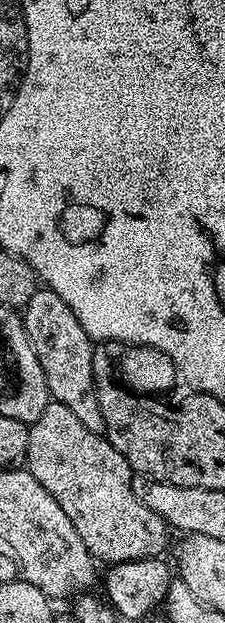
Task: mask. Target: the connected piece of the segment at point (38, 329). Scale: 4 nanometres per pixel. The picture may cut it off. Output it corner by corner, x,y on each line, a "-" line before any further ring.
40,287
37,295
29,299
29,303
21,313
23,325
31,336
33,347
37,351
37,359
41,359
41,367
45,371
45,379
49,383
52,398
60,401
89,431
106,434
105,419
101,415
101,407
95,394
95,376
93,375
93,348
91,336
81,327
77,315
69,311
69,303
57,295
57,291

